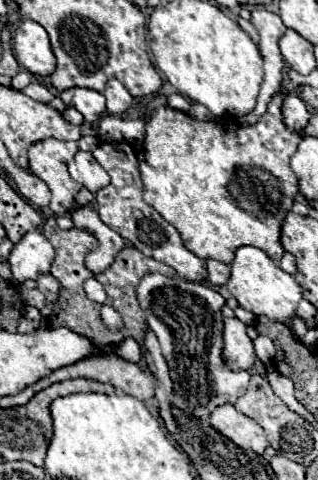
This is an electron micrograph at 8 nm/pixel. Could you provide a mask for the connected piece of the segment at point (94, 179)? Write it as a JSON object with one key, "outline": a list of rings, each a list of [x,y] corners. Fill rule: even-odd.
{"outline":[[[77,151],[75,155],[75,169],[79,173],[79,183],[87,187],[91,193],[97,193],[99,189],[109,185],[107,171],[95,161],[95,157],[87,151]]]}

